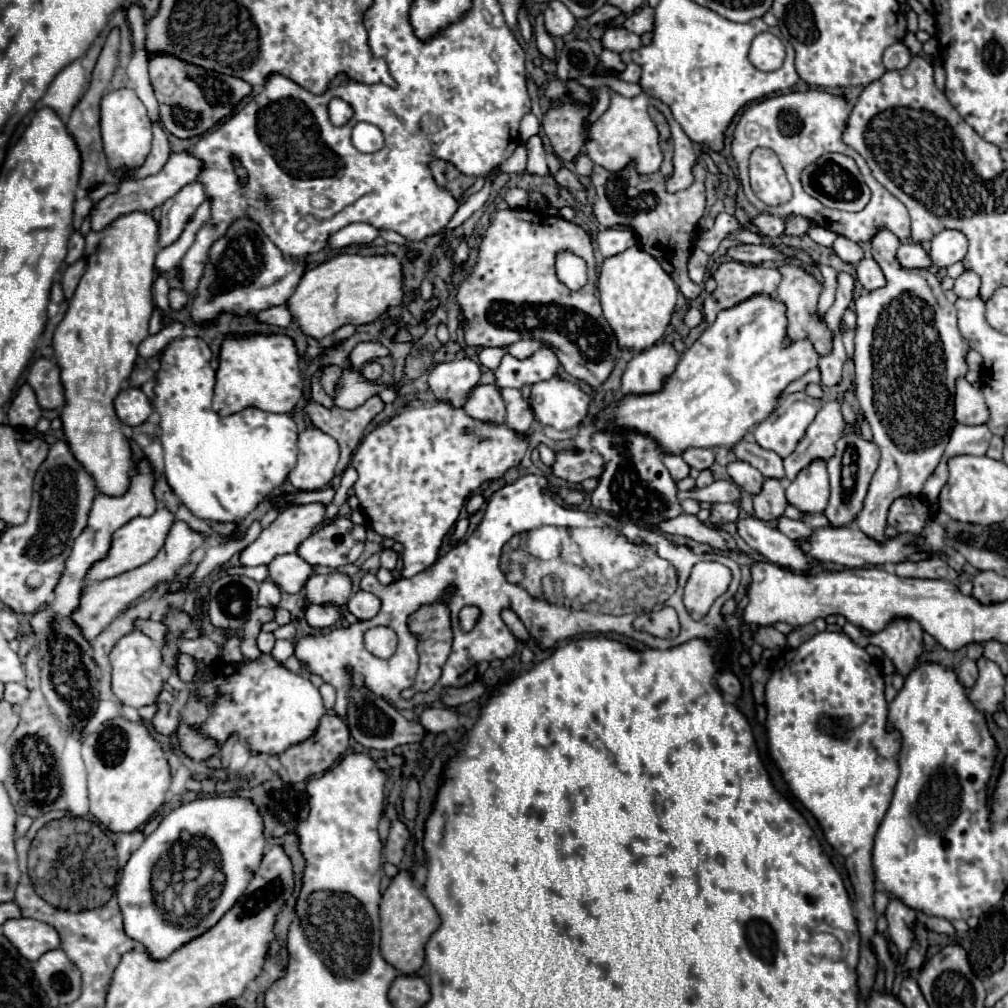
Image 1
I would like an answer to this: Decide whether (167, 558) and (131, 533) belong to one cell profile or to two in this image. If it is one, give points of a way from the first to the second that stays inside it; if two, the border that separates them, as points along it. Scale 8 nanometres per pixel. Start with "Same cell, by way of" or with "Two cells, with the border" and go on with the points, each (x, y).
Two cells, with the border (87, 585), (119, 576), (124, 572), (128, 572), (128, 570), (134, 570), (134, 568), (143, 566), (146, 562), (153, 560), (164, 547), (175, 519)

